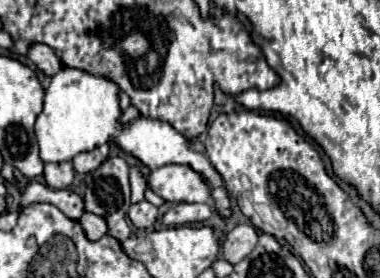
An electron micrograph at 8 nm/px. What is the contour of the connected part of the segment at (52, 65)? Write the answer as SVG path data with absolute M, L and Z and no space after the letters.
M35 44L35 48L31 48L31 52L27 56L45 76L55 76L63 68L63 64L55 56L55 52L51 48L47 48L45 44Z

